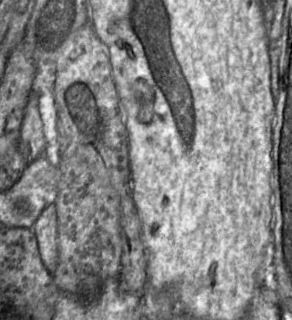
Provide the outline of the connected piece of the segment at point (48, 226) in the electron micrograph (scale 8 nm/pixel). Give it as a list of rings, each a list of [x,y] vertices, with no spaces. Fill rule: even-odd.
[[[56,205],[47,206],[36,219],[32,230],[37,240],[43,265],[54,278],[58,266],[57,233],[58,219]]]

